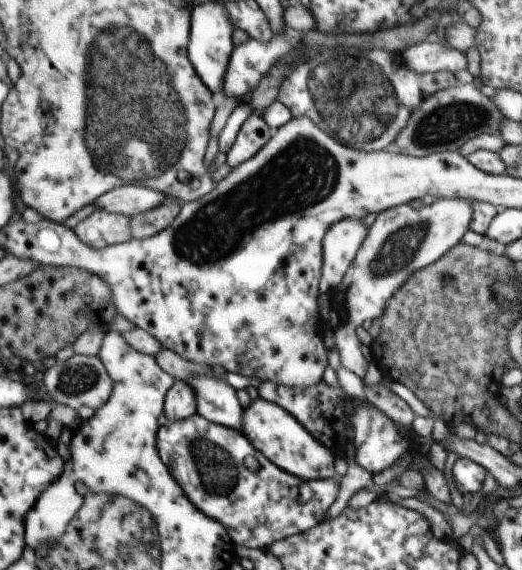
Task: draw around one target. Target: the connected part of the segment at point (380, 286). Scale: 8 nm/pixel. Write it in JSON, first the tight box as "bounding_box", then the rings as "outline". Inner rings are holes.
{"bounding_box":[330,198,472,380],"outline":[[[438,198],[436,202],[417,211],[410,204],[402,204],[377,213],[344,279],[330,292],[334,309],[341,318],[340,325],[333,331],[339,363],[356,377],[362,380],[368,364],[360,353],[356,327],[366,319],[383,317],[386,303],[411,274],[433,264],[461,242],[462,234],[472,223],[471,201],[464,198]]]}

